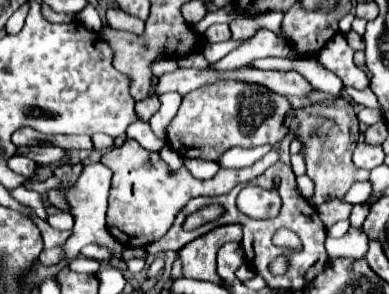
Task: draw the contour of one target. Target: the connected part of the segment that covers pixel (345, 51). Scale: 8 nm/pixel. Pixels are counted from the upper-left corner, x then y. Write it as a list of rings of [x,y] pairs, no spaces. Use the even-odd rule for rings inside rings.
[[[336,34],[336,38],[332,38],[332,42],[328,42],[328,46],[324,46],[324,50],[318,54],[318,62],[338,74],[344,86],[352,86],[358,90],[368,88],[368,76],[352,62],[352,56],[354,50],[346,44],[342,34]]]

